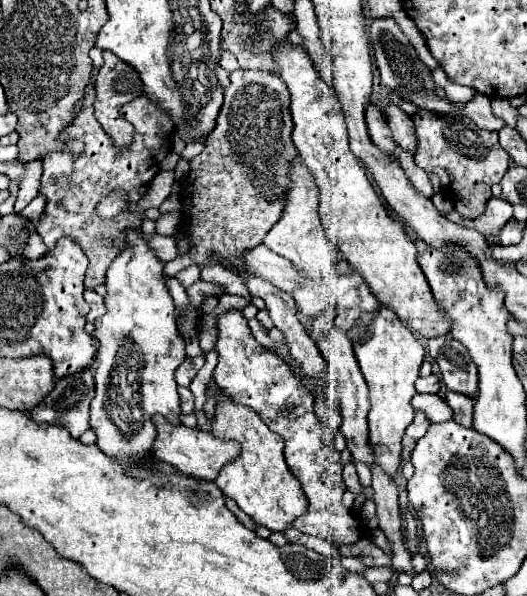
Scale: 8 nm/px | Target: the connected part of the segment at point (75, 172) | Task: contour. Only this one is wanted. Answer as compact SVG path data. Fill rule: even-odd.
M88 85L82 109L74 123L62 133L64 141L80 139L84 143L84 153L80 157L68 157L66 153L50 153L44 159L44 173L40 181L40 195L46 197L44 217L36 223L36 231L42 237L48 251L52 251L60 237L70 237L78 241L86 257L90 259L84 285L86 289L96 289L98 285L106 283L106 271L126 247L124 233L128 229L140 229L142 215L124 211L114 219L100 219L94 211L98 201L114 191L124 189L130 197L130 203L138 203L144 193L148 191L150 181L160 171L162 159L170 153L170 135L172 135L172 119L166 113L160 113L156 105L152 105L144 95L132 99L128 105L122 107L122 117L134 125L134 141L126 149L116 149L112 139L100 129L100 123L94 119L92 103L96 99L94 85Z

